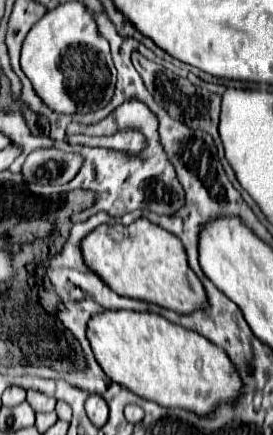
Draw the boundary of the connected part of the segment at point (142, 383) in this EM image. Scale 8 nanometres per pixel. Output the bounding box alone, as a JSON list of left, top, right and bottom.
[87,310,243,418]

